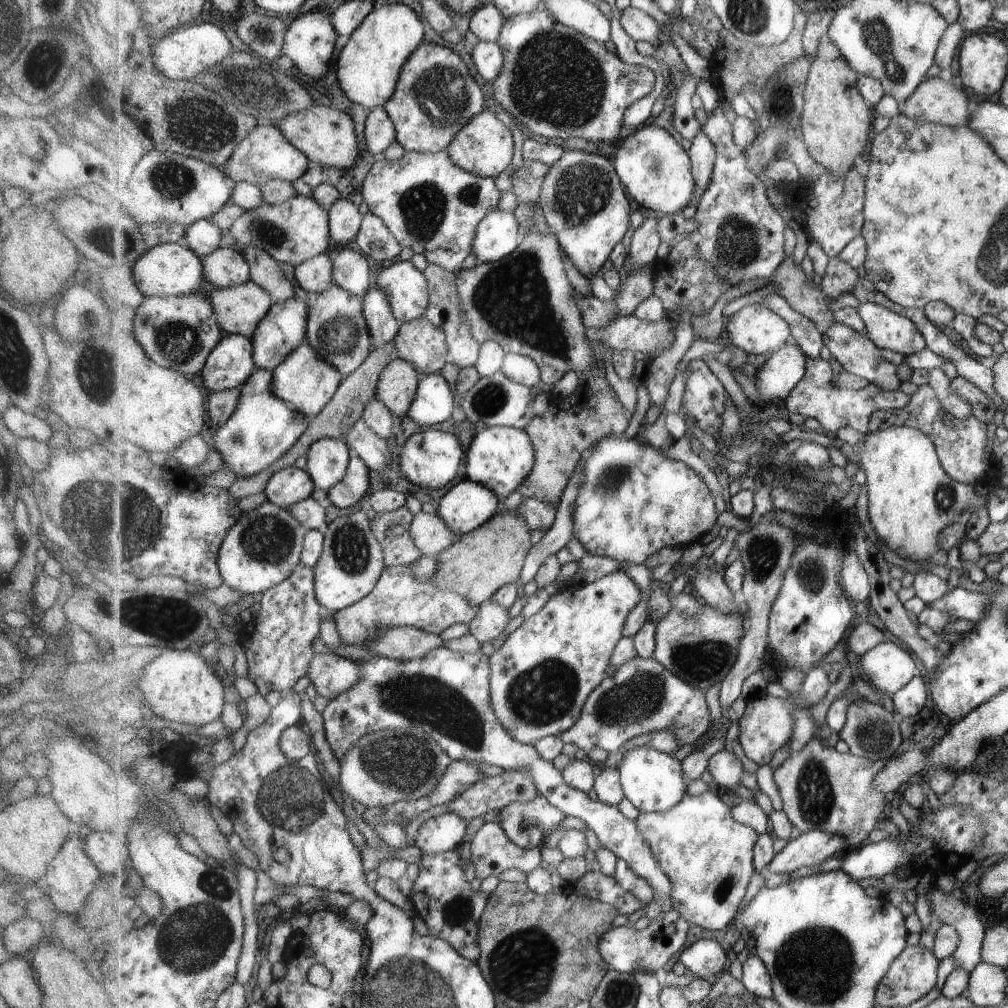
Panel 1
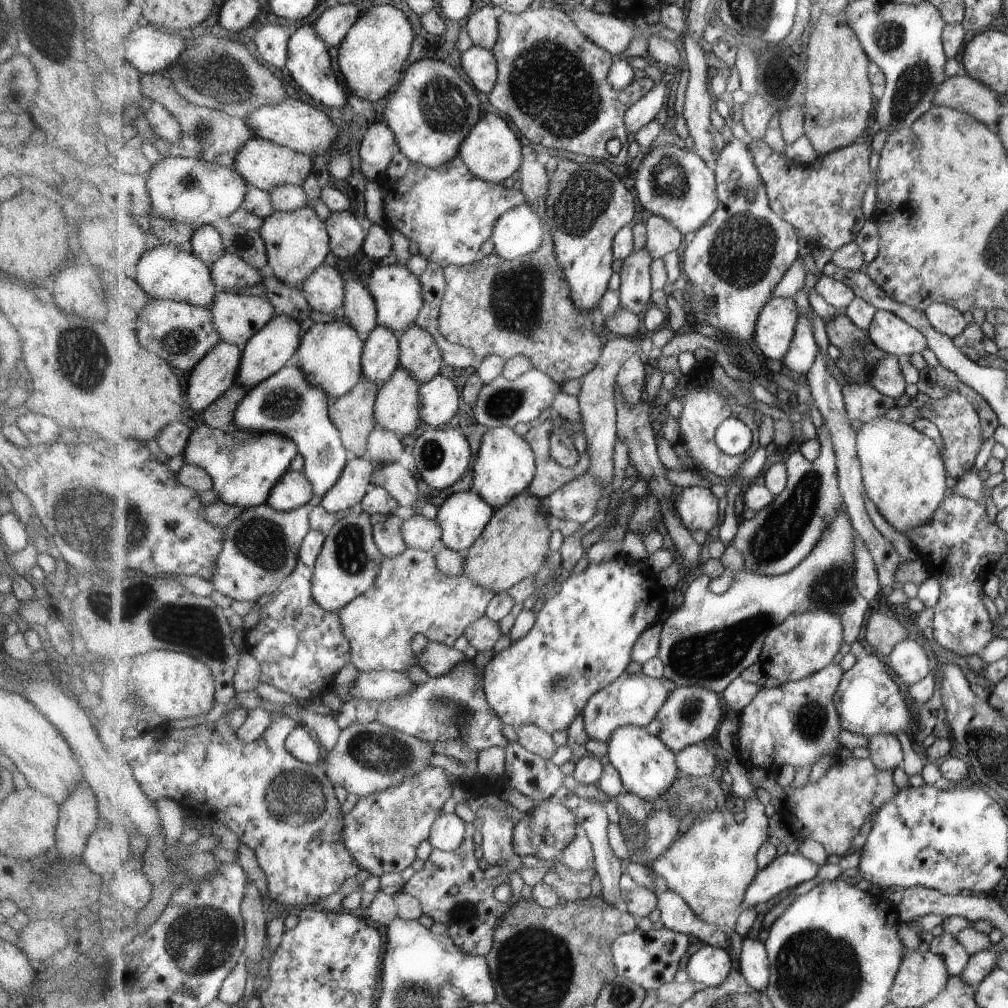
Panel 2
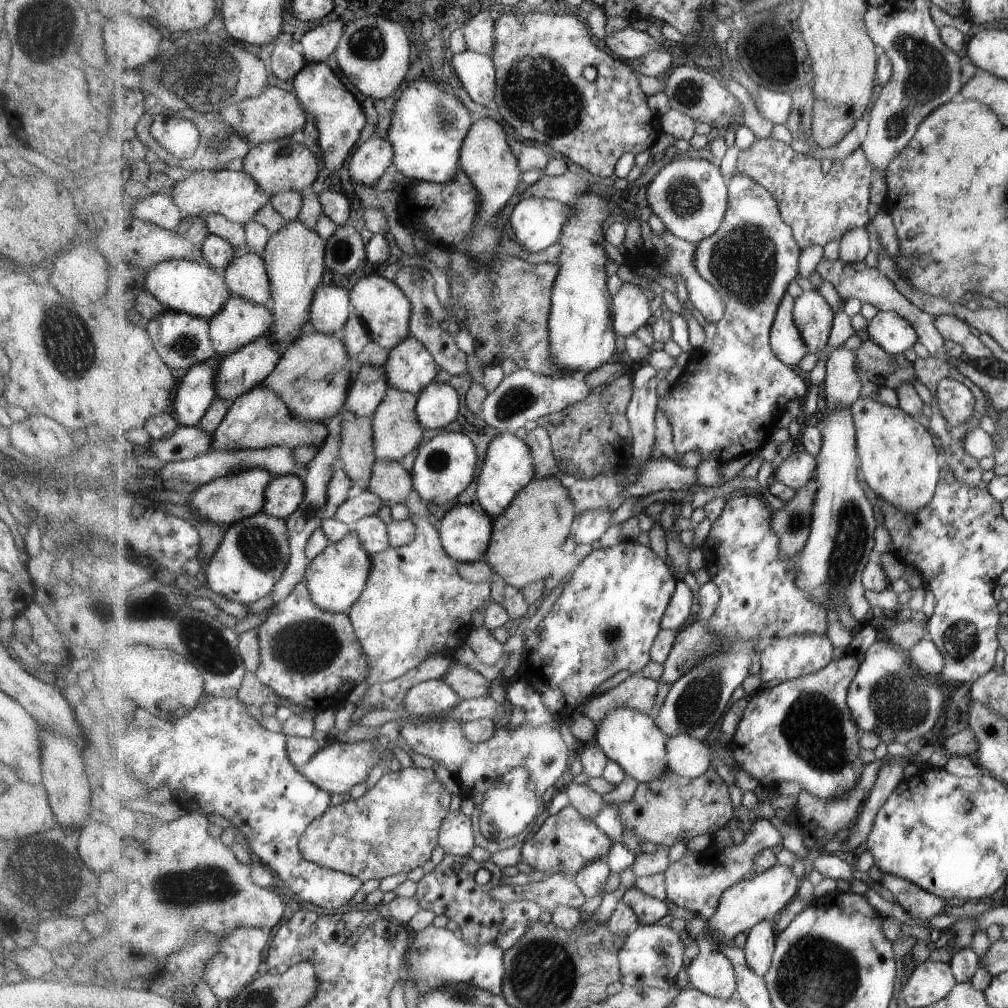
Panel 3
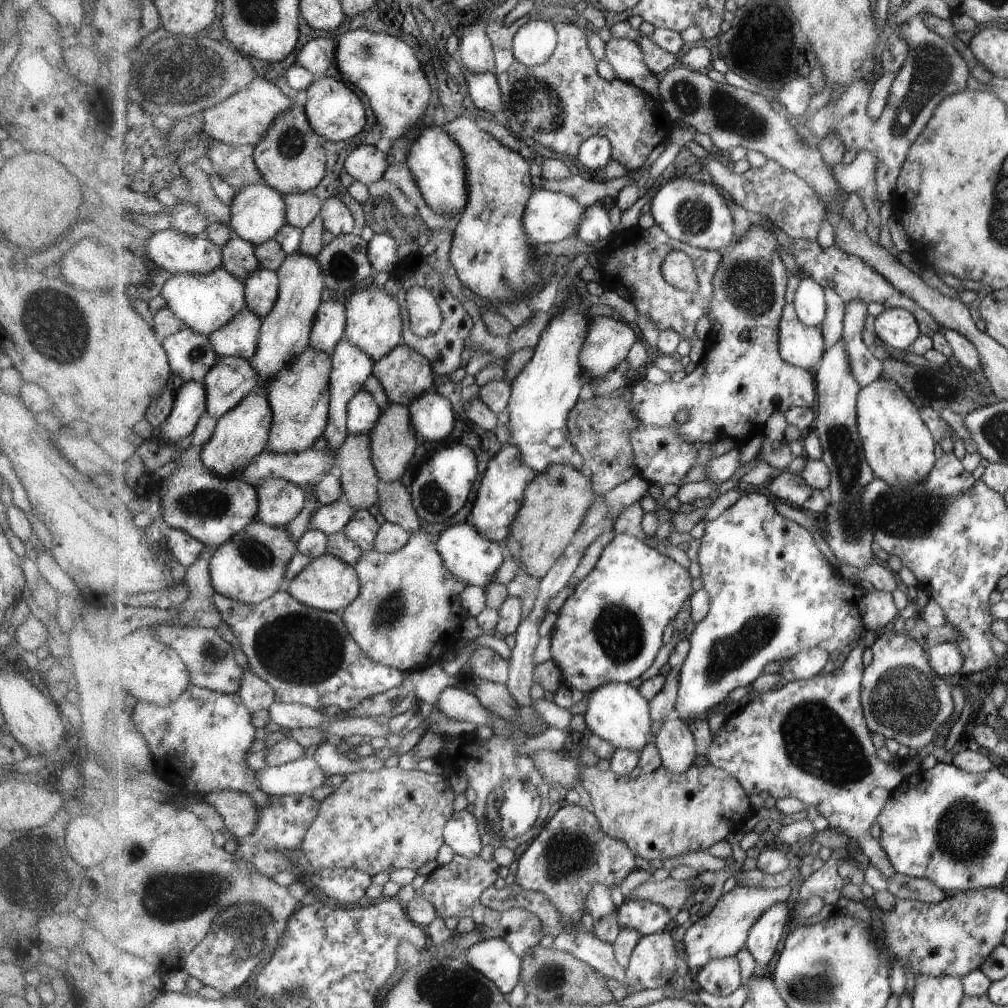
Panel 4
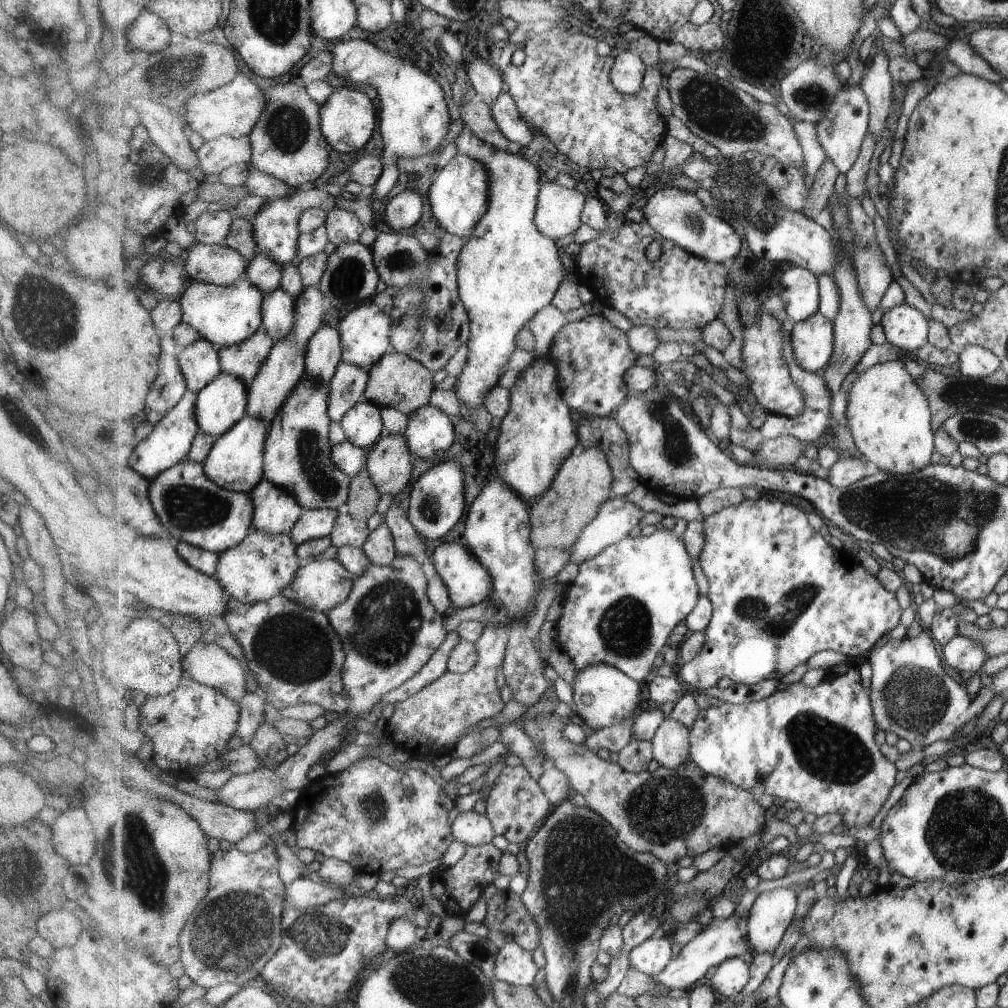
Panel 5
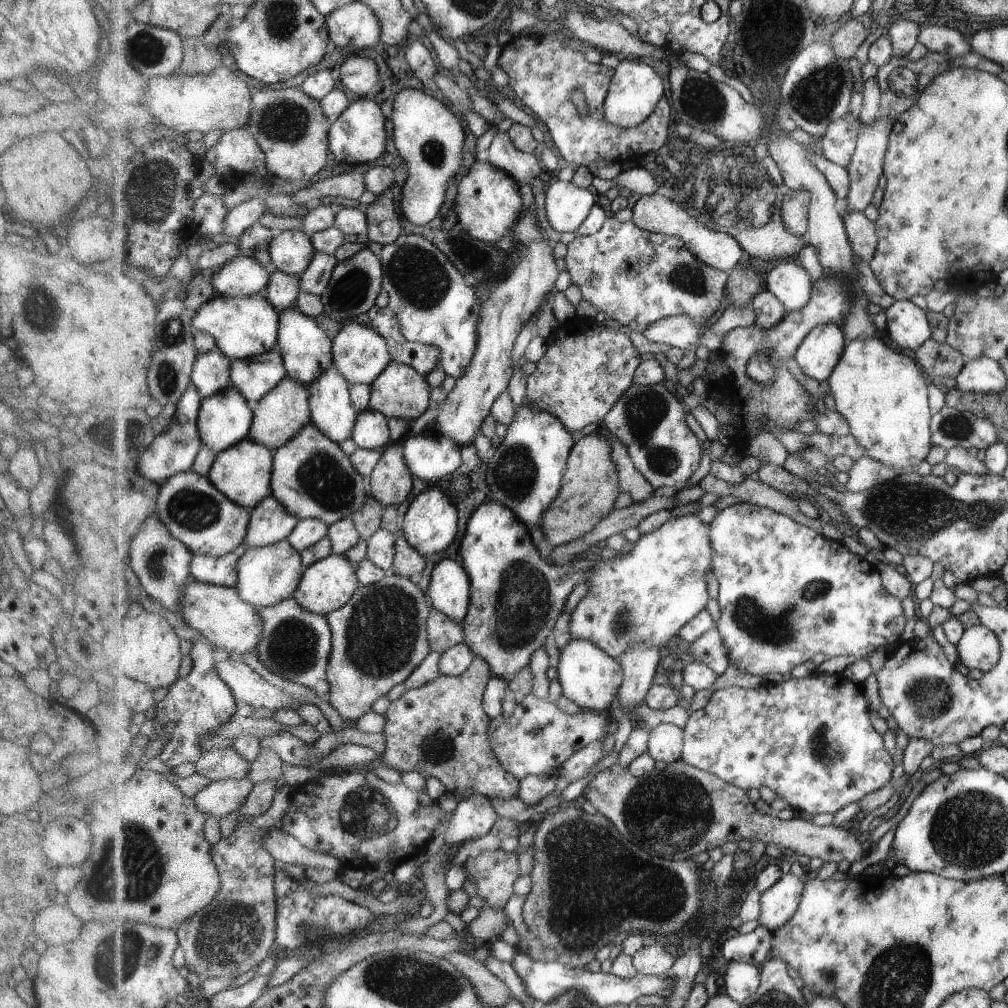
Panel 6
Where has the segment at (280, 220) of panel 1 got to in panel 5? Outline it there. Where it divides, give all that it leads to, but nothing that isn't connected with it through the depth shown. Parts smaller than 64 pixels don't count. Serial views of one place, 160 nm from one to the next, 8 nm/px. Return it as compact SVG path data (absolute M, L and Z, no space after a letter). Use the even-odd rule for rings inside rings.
M321 286L305 288L296 298L294 308L294 321L290 333L282 339L274 340L274 347L263 363L262 370L248 385L250 398L248 413L264 423L271 424L278 417L283 405L289 400L289 396L298 387L298 384L307 376L306 354L307 345L313 335L323 326L323 318L327 311L327 300Z

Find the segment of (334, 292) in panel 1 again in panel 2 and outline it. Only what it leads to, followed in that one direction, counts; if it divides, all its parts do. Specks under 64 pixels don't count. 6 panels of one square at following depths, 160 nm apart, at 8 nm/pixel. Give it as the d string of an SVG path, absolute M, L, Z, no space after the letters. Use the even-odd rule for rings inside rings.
M347 320L314 323L302 336L302 347L292 364L299 367L308 379L315 381L329 396L330 404L358 386L363 374L362 356L366 341Z

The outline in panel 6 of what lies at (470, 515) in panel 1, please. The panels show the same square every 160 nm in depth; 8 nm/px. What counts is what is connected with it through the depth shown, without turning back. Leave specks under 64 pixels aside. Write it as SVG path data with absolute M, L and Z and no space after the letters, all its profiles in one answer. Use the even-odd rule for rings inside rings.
M459 558L441 559L434 565L427 596L431 605L450 619L465 620L472 601L472 584Z

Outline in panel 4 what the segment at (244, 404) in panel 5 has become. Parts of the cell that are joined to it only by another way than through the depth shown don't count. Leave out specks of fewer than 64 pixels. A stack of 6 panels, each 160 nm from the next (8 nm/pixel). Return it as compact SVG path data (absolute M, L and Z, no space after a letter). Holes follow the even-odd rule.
M219 357L203 381L206 410L218 420L233 410L260 386L260 376L251 359Z

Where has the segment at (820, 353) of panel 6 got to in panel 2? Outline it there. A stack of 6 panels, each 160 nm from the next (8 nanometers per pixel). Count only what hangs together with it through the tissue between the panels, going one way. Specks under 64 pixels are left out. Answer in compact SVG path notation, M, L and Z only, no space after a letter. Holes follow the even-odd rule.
M771 299L760 312L754 340L763 354L775 365L785 358L800 320L794 300Z

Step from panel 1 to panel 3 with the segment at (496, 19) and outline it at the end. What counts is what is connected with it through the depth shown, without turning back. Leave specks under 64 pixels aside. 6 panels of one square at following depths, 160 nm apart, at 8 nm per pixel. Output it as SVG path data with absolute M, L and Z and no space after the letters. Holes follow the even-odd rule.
M493 8L480 11L474 17L467 18L465 24L465 38L468 48L472 51L492 56L496 43L496 13Z

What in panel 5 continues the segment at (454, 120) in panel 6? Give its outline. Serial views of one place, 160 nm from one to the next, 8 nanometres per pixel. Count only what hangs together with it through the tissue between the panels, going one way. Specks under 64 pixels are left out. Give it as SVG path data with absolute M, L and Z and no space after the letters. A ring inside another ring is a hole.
M369 38L340 40L335 43L331 52L334 56L333 71L338 77L349 80L353 84L357 82L370 84L379 94L381 103L379 130L384 144L381 154L384 169L374 187L372 210L377 204L381 204L381 200L384 202L397 184L400 175L398 167L400 158L429 156L430 153L440 149L451 122L449 106L445 100L445 92L429 72L415 66L404 56L385 52ZM413 189L399 193L387 203L384 202L384 206L384 215L380 218L393 230L411 228L423 216L423 198Z

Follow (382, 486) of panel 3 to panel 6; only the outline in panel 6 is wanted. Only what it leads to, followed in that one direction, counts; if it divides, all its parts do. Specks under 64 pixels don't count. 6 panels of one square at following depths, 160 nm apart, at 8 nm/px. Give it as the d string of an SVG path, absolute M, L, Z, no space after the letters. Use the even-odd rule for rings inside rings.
M403 530L397 532L397 536L396 553L391 571L404 577L417 579L419 574L423 572L423 568L427 566L427 560L425 560L424 554L421 554L408 541L408 538L403 534Z

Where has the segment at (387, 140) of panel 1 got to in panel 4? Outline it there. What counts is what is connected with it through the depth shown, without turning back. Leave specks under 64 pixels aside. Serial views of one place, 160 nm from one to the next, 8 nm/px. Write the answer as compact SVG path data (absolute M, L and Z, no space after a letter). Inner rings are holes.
M382 143L376 145L358 145L344 162L344 170L355 181L367 186L383 180L383 174L389 166L390 159Z

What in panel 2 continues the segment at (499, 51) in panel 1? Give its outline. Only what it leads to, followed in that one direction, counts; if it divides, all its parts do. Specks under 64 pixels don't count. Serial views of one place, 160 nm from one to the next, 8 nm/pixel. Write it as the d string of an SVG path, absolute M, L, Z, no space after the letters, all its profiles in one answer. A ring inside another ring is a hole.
M473 45L462 52L461 67L471 77L472 83L484 94L488 95L498 81L498 62L490 48Z

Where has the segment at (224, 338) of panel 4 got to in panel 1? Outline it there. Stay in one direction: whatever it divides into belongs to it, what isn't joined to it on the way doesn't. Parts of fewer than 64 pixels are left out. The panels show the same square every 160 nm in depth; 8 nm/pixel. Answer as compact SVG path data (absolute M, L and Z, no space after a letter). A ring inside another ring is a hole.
M251 279L236 287L211 288L210 299L225 334L237 333L251 340L274 305L267 291Z

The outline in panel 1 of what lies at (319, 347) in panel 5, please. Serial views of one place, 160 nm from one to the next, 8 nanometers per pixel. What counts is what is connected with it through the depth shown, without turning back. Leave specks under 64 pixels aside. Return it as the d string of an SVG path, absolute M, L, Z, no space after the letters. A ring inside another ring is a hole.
M325 253L295 266L298 284L307 292L323 292L334 282L333 263L331 257Z

